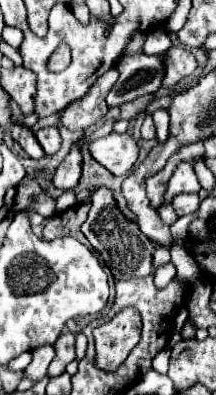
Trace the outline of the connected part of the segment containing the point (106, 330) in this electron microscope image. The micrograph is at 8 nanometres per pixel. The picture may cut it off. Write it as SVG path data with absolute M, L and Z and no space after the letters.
M124 308L110 322L94 330L95 362L105 371L116 371L128 358L130 350L140 340L140 314L134 308Z

